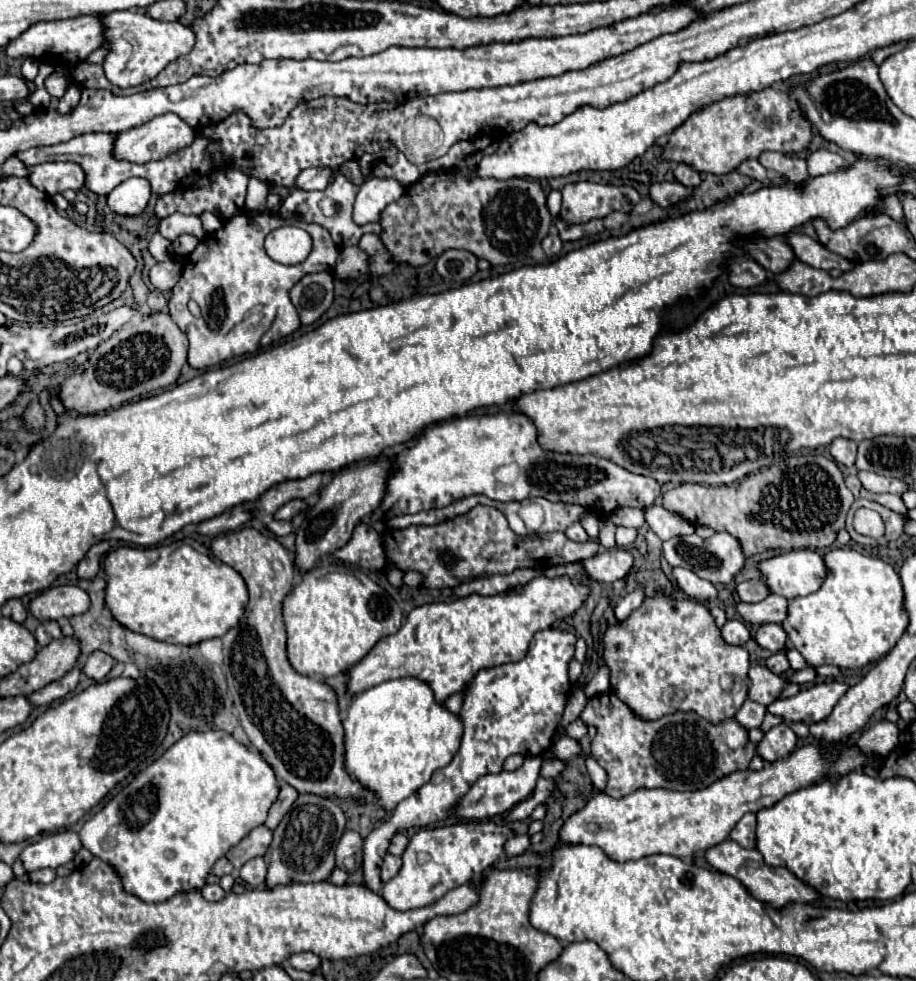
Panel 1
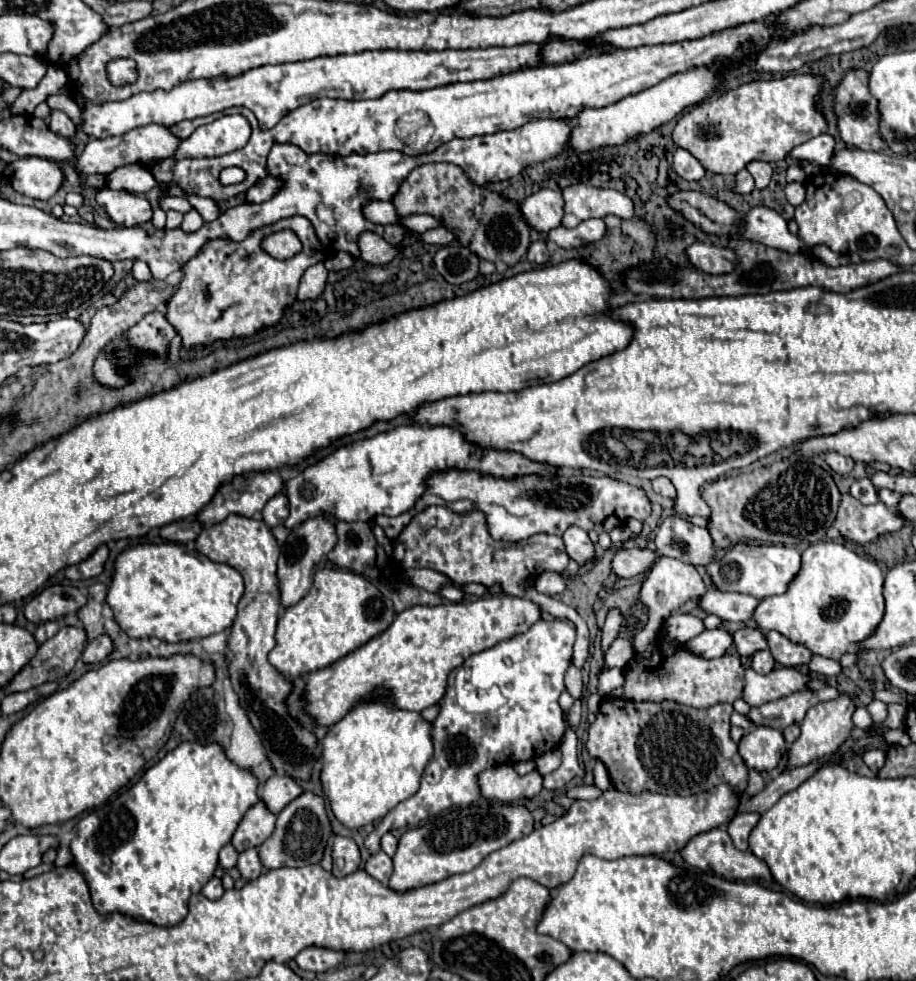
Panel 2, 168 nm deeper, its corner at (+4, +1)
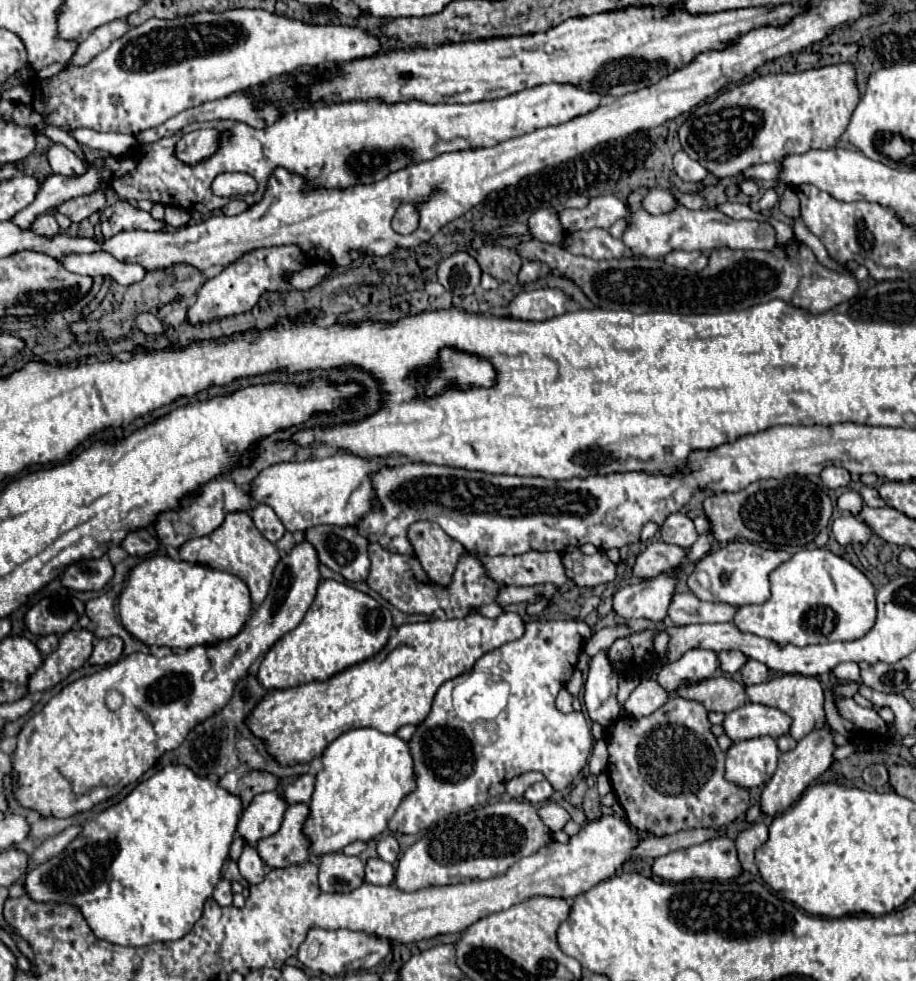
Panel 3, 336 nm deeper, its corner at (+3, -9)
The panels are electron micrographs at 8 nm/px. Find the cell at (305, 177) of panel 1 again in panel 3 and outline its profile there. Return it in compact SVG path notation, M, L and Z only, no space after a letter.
M236 198L236 200L230 200L230 202L222 208L222 212L228 214L228 216L232 216L232 214L240 214L240 212L244 212L244 210L248 210L248 208L250 208L250 204L246 204L244 200Z

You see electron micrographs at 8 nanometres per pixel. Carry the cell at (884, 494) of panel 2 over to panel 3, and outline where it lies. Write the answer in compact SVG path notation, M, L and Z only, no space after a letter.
M862 488L862 498L864 498L864 504L866 506L872 506L872 508L884 508L886 506L886 502L880 498L880 494L876 492L876 488Z

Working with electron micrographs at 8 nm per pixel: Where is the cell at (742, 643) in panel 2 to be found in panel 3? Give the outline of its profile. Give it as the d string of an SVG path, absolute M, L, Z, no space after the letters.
M724 650L718 656L720 656L720 668L728 674L736 674L748 662L748 656L744 656L740 650Z

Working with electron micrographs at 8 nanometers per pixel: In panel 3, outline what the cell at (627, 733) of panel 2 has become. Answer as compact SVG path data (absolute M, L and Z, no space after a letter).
M672 696L662 708L636 720L636 724L626 716L616 718L608 726L608 764L614 794L624 808L628 822L640 832L664 836L698 826L726 826L748 810L748 790L724 778L726 752L720 750L718 740L712 734L708 710L700 702Z

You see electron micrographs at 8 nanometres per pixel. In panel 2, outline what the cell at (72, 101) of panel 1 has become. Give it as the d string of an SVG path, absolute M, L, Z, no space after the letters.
M55 110L55 112L51 114L51 118L49 118L49 130L55 132L55 134L59 134L59 136L63 136L63 138L73 138L77 128L75 128L75 124L69 120L67 114Z

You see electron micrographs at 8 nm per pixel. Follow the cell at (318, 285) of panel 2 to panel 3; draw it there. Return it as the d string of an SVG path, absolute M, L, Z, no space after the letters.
M314 264L314 266L308 266L304 268L302 272L296 272L292 278L290 278L290 286L296 288L296 290L310 290L314 286L318 286L324 276L330 272L330 266L326 264Z

